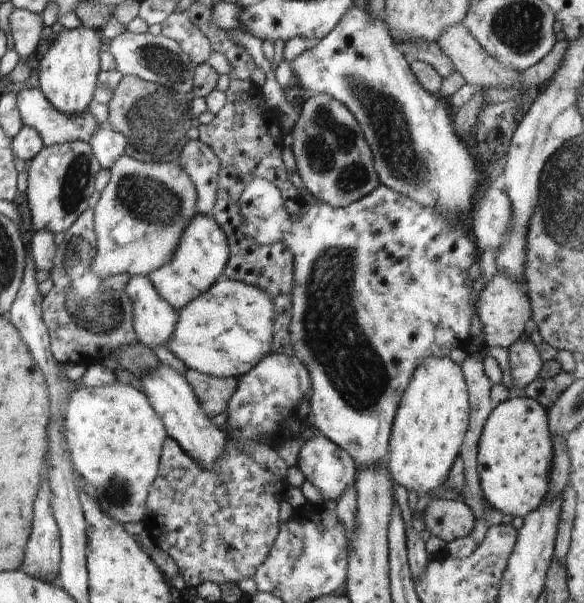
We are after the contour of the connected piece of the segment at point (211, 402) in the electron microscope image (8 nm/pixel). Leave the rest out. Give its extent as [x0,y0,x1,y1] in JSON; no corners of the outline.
[185,368,238,419]

